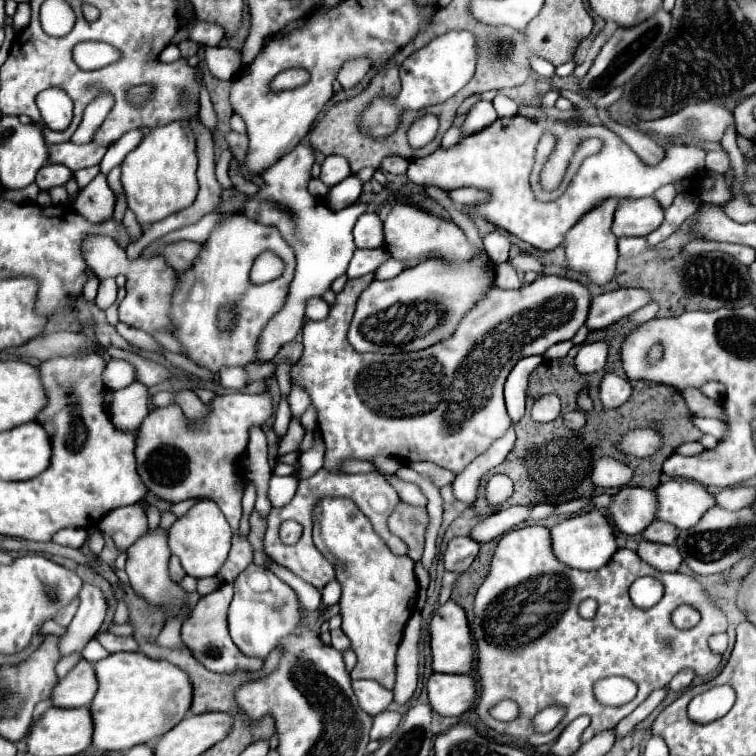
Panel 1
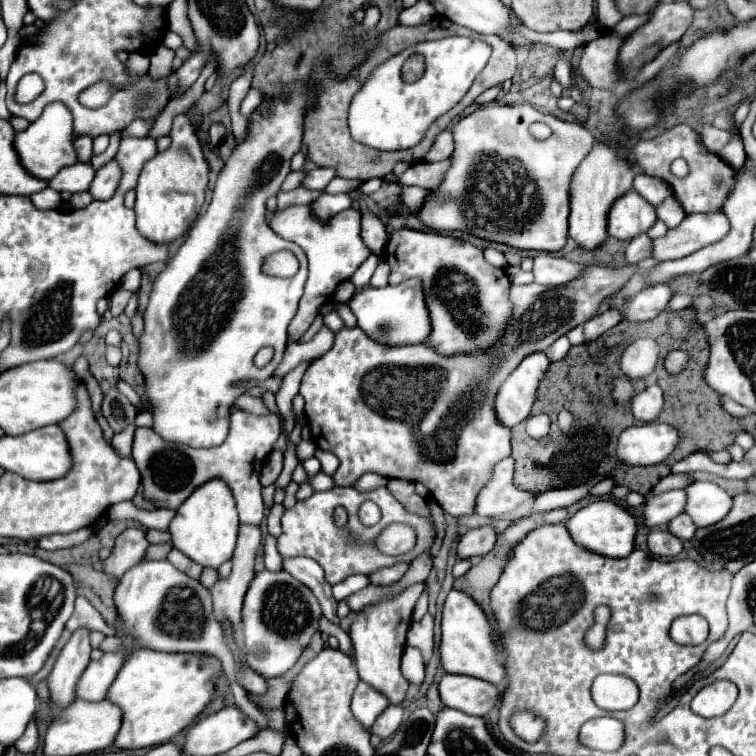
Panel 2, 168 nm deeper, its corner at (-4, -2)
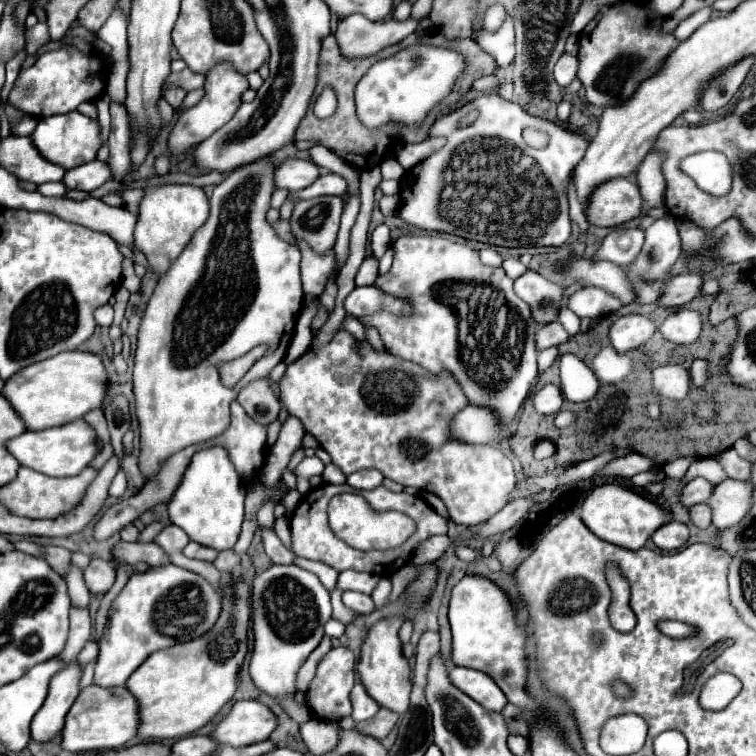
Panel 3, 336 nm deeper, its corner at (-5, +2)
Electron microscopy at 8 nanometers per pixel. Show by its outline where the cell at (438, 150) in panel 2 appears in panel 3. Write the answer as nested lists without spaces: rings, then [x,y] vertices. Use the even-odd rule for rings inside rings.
[[[436,137],[436,139],[426,139],[422,143],[412,143],[412,145],[404,145],[404,149],[400,153],[396,153],[396,161],[404,167],[404,169],[412,169],[414,165],[418,165],[422,159],[430,157],[434,151],[438,151],[442,145],[446,143],[444,137]]]

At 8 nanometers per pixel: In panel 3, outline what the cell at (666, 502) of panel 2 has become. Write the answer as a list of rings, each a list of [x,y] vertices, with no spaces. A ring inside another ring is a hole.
[[[704,477],[692,479],[692,481],[684,487],[684,491],[682,491],[682,505],[692,507],[694,503],[706,503],[706,501],[710,499],[714,487],[716,487],[716,485],[710,483],[708,479],[704,479]]]

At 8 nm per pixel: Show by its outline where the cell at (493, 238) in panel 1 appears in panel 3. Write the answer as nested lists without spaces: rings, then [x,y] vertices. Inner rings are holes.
[[[484,247],[484,249],[480,251],[480,261],[482,261],[484,265],[502,265],[500,253],[494,251],[492,247]]]

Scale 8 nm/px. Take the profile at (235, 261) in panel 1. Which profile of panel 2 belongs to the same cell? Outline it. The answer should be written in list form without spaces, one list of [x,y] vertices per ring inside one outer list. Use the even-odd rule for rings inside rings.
[[[293,81],[289,85],[289,97],[269,97],[265,95],[263,97],[263,103],[269,103],[269,109],[267,111],[257,111],[255,115],[249,117],[249,127],[247,127],[247,137],[243,143],[239,143],[231,157],[227,159],[223,171],[219,173],[217,177],[217,185],[213,189],[213,199],[211,199],[211,205],[207,209],[207,213],[195,223],[195,227],[191,229],[187,241],[179,247],[179,251],[171,257],[171,261],[167,263],[167,269],[155,279],[153,283],[153,291],[151,291],[151,297],[149,297],[149,305],[147,305],[147,311],[145,311],[145,333],[143,337],[139,339],[139,345],[141,345],[141,353],[139,353],[139,367],[147,379],[147,395],[149,395],[149,401],[153,405],[153,429],[169,439],[169,441],[175,441],[175,443],[185,443],[189,447],[213,447],[213,445],[219,445],[225,441],[227,437],[227,431],[229,431],[229,407],[233,405],[233,401],[245,393],[243,389],[237,391],[235,387],[235,381],[239,379],[269,379],[273,369],[277,367],[277,363],[281,361],[283,353],[285,353],[285,347],[287,347],[287,325],[289,321],[295,317],[295,311],[297,311],[297,303],[303,295],[303,285],[305,285],[305,279],[307,279],[307,257],[305,253],[293,243],[293,241],[285,241],[283,237],[279,237],[267,223],[265,223],[265,201],[267,197],[275,195],[281,187],[281,183],[285,181],[285,177],[289,175],[289,165],[291,165],[291,157],[301,149],[301,143],[303,143],[303,127],[305,127],[305,115],[307,115],[307,107],[311,105],[311,97],[309,97],[309,85],[305,81]],[[281,249],[289,249],[291,253],[295,253],[295,257],[299,259],[299,271],[295,277],[291,279],[279,279],[279,277],[267,277],[261,273],[261,263],[263,263],[263,257],[267,257],[269,253],[275,253],[275,251],[281,251]],[[261,347],[273,347],[275,349],[275,355],[273,359],[265,365],[265,367],[257,367],[253,363],[253,357],[255,353],[261,349]]]

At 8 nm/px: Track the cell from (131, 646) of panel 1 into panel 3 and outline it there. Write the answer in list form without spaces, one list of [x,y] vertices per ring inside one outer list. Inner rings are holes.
[[[78,607],[70,609],[70,635],[68,635],[68,643],[64,651],[60,653],[62,659],[74,661],[78,657],[86,641],[90,641],[90,629],[92,629],[90,625],[92,623],[90,623],[88,609],[78,609]]]

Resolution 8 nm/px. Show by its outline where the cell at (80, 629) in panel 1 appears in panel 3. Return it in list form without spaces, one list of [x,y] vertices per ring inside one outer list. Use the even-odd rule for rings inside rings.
[[[72,661],[64,671],[54,675],[54,679],[50,681],[46,703],[42,705],[42,711],[34,715],[30,725],[30,735],[36,743],[48,743],[62,733],[66,713],[80,693],[80,677],[82,667],[76,661]]]

